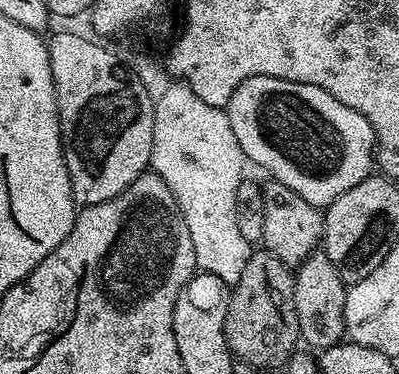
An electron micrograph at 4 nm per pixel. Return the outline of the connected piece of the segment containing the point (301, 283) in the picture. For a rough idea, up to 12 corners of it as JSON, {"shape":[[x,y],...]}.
{"shape":[[324,250],[294,272],[301,339],[343,343],[348,285]]}

